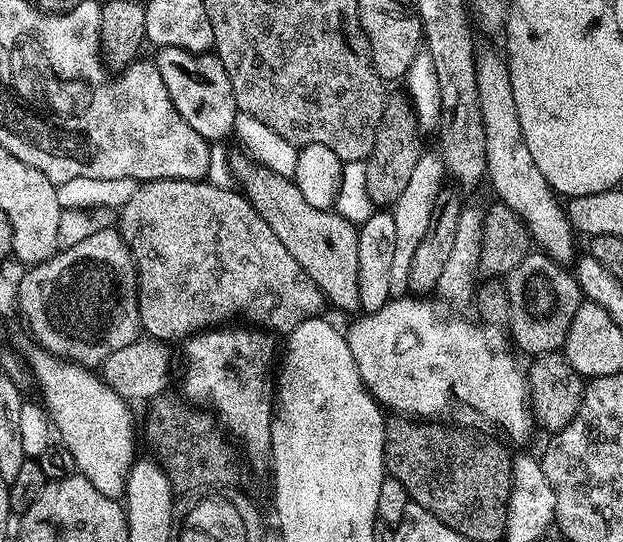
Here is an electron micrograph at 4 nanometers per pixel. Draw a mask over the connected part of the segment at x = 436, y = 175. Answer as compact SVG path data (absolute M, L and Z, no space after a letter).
M423 151L418 157L416 167L412 169L412 178L408 178L408 186L396 198L392 205L392 213L396 222L396 250L393 252L392 267L390 268L390 294L397 298L407 295L410 283L408 270L412 270L412 254L416 254L416 246L420 246L420 238L428 230L428 218L432 218L432 202L439 188L443 187L448 173L446 164L437 151Z

